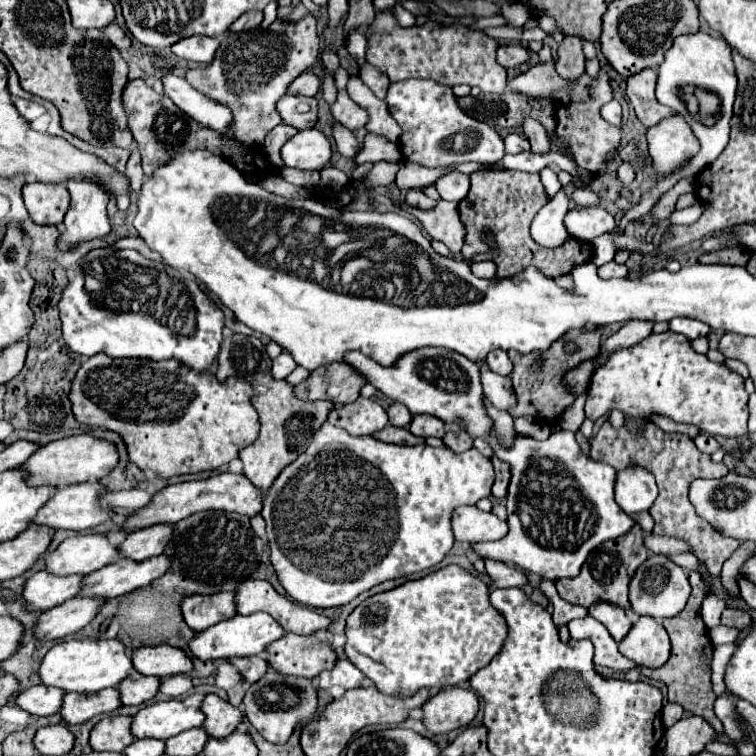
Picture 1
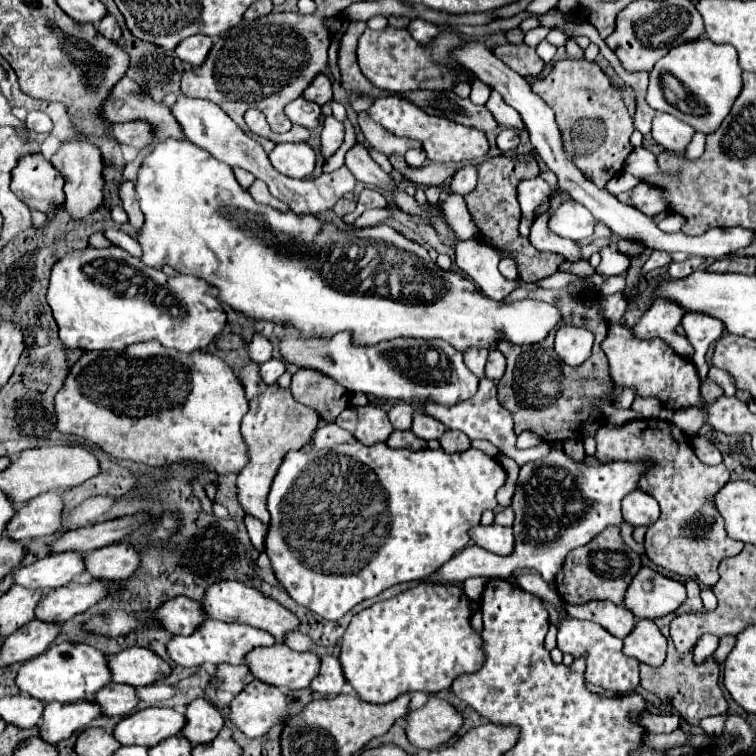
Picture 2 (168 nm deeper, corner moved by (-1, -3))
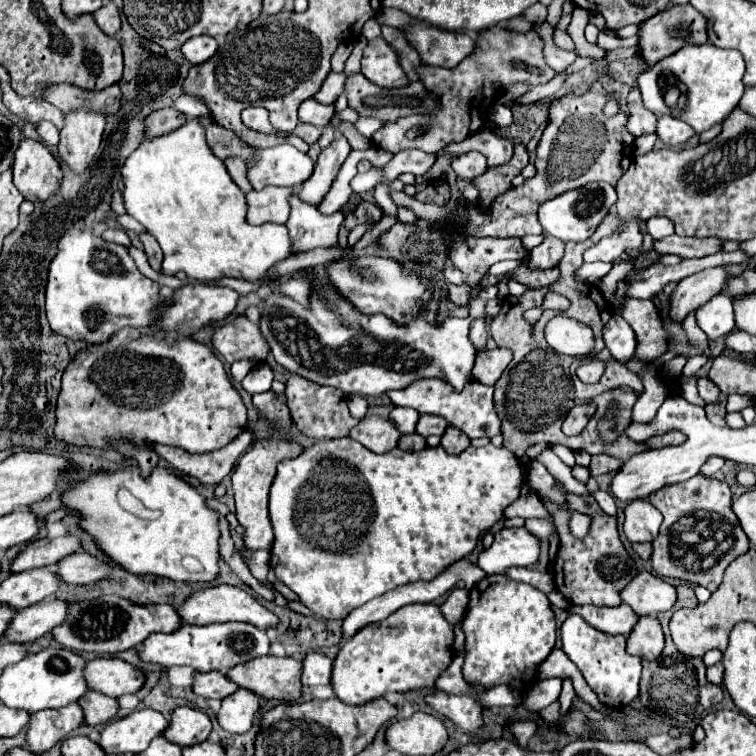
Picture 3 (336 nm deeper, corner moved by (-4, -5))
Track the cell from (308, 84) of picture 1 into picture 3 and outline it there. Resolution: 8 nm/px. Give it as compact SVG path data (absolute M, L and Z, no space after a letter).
M330 72L322 84L322 88L316 92L316 100L320 104L334 104L336 98L344 92L344 80L346 80L346 74L336 74L336 72Z

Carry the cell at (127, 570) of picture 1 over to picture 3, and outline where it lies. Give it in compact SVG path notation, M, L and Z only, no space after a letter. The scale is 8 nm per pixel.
M48 598L38 604L32 604L30 608L16 612L8 628L6 640L34 642L40 636L52 632L52 628L56 628L58 624L62 624L62 620L66 620L68 616L68 610L70 610L70 602L58 598Z

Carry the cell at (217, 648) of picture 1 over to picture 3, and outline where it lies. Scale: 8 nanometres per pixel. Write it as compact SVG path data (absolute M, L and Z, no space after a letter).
M226 622L226 624L210 624L210 626L190 626L184 624L178 632L172 634L150 634L144 640L144 648L140 650L140 658L144 662L158 662L164 668L172 666L190 666L196 672L220 670L228 672L240 662L248 662L256 656L264 656L270 652L270 638L264 630L244 622Z

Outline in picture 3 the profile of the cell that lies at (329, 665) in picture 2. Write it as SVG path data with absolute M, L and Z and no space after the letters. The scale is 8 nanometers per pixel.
M308 654L304 658L302 668L302 684L304 686L330 686L332 680L332 660L324 654Z

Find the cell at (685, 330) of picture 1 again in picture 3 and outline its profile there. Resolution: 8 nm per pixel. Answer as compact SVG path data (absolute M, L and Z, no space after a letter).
M714 296L702 308L696 310L696 322L706 332L708 340L716 340L734 330L734 310L730 308L730 296Z

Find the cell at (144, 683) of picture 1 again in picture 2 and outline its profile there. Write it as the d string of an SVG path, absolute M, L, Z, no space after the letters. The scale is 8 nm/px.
M109 682L95 694L95 702L99 704L103 716L127 716L137 706L137 694L133 686Z

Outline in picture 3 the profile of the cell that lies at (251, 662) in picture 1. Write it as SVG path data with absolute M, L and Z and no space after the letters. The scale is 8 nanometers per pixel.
M206 672L206 674L198 674L194 684L192 684L192 690L198 694L198 696L204 696L204 698L226 698L230 694L234 694L238 690L238 684L234 684L226 674L222 672Z

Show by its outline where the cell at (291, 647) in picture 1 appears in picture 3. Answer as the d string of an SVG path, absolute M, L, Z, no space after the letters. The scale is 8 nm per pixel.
M258 656L254 660L242 662L228 672L240 688L258 692L262 698L278 698L294 702L302 696L302 660L284 656Z

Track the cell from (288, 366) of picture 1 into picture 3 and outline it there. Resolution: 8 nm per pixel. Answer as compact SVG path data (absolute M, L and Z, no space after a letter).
M262 362L262 364L258 364L256 368L252 368L252 370L248 372L248 376L242 380L242 388L244 388L246 392L250 392L250 394L266 392L266 390L270 390L272 380L274 380L272 368L270 368L266 362Z

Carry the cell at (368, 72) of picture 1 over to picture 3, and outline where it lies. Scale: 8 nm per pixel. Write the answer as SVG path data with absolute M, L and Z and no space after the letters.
M347 107L345 110L334 115L334 120L332 118L331 123L334 125L336 129L338 129L341 122L346 121L350 123L355 123L358 120L358 118L358 113L350 107Z

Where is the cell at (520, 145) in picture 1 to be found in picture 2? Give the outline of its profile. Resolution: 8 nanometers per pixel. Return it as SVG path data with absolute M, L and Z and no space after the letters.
M501 130L501 134L497 136L497 148L501 152L509 152L509 150L515 150L519 144L519 134L515 130Z

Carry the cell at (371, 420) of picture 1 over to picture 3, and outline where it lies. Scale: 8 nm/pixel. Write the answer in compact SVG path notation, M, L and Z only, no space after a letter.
M364 416L358 422L358 426L354 426L350 430L350 438L358 440L360 444L364 444L368 450L372 450L376 454L384 454L384 452L390 452L392 448L396 448L400 432L386 418Z

